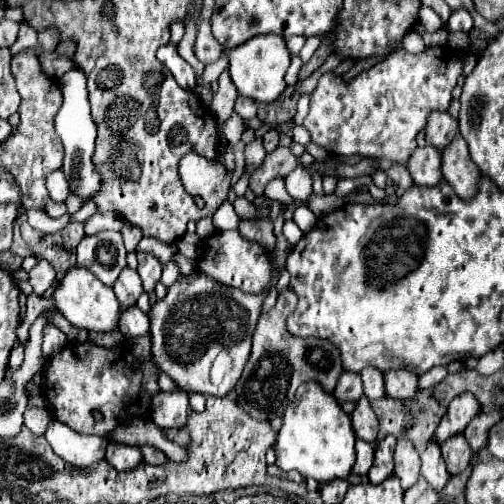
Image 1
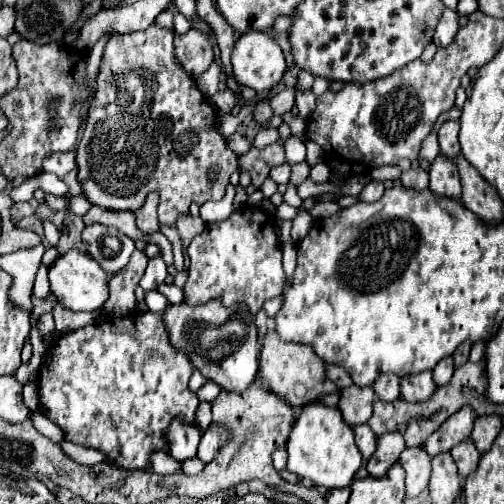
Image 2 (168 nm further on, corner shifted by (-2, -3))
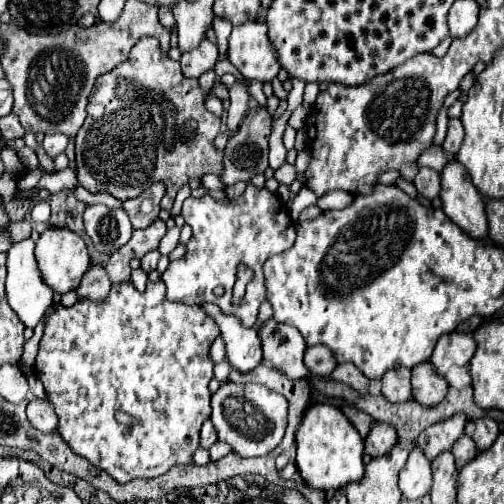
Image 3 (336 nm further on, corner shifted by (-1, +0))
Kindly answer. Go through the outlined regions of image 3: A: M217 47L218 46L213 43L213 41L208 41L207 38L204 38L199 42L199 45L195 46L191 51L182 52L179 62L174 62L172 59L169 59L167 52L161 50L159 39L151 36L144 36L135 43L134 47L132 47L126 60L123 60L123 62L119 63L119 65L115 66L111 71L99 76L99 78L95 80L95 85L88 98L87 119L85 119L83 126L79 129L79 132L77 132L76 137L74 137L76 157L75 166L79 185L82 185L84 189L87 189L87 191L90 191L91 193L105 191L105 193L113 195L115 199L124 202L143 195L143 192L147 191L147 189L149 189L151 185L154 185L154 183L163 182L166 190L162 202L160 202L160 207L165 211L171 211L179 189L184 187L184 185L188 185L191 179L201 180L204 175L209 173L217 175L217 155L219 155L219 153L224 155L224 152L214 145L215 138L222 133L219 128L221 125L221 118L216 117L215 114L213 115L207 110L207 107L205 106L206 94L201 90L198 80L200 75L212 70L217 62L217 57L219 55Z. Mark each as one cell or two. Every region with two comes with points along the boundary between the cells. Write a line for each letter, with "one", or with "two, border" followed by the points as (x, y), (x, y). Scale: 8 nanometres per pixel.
A: two, border (179, 62), (180, 71), (185, 76), (197, 78)

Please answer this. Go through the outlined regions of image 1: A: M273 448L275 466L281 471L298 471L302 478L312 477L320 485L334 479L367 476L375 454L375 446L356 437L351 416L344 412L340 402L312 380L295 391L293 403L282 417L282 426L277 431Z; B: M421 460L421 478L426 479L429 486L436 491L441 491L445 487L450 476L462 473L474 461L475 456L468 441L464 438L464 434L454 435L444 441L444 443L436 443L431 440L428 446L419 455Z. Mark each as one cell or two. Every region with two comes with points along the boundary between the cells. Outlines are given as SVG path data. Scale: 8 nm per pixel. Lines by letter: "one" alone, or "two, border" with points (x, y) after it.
A: two, border (356, 437), (354, 442), (355, 461), (350, 467), (351, 475)
B: two, border (439, 443), (441, 457), (451, 475)

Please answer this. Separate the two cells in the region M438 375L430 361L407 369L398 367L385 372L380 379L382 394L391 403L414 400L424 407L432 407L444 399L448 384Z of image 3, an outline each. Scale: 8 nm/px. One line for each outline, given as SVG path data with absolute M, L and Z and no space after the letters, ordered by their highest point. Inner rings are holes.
M430 361L419 363L410 371L412 373L412 400L429 408L444 399L448 391L447 381L438 375Z
M398 367L385 372L380 379L382 394L391 403L403 403L412 400L412 373L406 367Z

